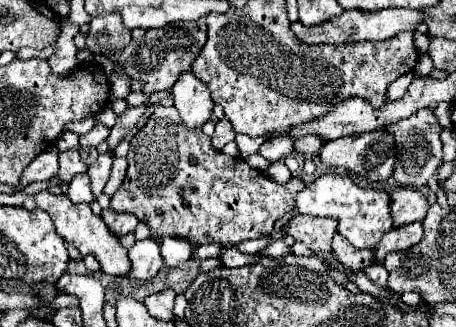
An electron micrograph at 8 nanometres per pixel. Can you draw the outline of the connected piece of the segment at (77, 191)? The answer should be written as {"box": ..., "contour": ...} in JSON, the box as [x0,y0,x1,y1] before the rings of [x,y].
{"box":[66,173,96,203],"contour":[[[88,173],[76,175],[76,177],[70,181],[66,195],[68,195],[68,199],[70,199],[72,203],[92,203],[92,201],[96,199],[96,195],[92,193]]]}

